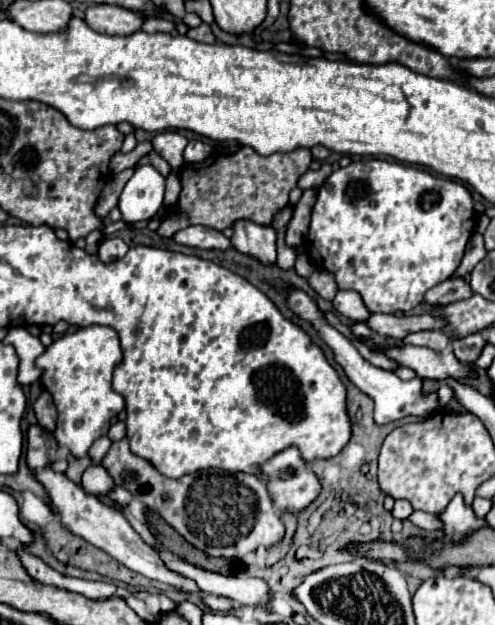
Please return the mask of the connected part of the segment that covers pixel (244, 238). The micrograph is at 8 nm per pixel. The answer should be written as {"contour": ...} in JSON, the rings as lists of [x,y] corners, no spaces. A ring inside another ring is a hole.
{"contour":[[[236,220],[232,224],[232,246],[260,262],[276,262],[276,230],[260,226],[250,220]]]}

